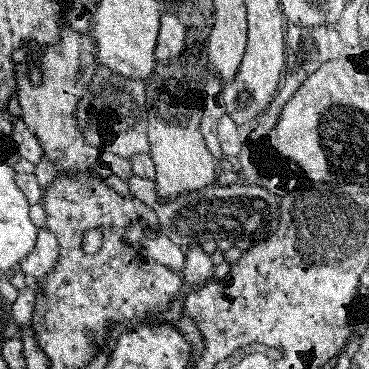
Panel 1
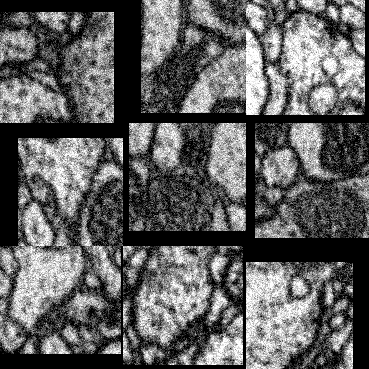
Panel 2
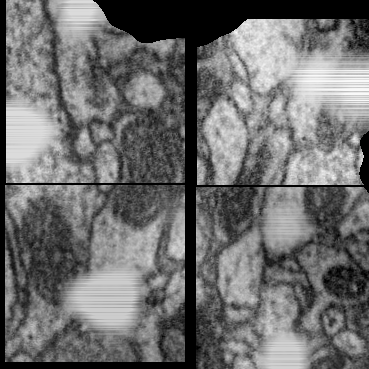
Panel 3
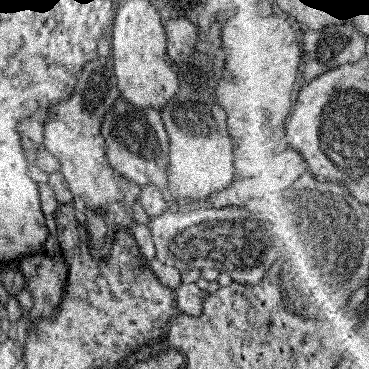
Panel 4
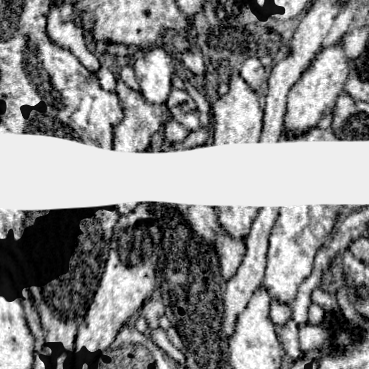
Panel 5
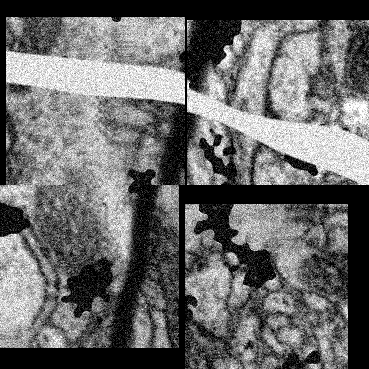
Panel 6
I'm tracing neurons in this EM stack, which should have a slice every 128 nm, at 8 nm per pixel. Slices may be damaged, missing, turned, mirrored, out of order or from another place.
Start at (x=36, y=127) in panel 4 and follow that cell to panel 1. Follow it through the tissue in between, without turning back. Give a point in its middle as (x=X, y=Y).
(x=6, y=122)

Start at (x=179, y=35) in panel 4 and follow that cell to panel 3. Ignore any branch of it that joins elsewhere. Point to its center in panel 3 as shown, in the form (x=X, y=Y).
(x=145, y=90)

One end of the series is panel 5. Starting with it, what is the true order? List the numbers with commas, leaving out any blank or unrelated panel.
5, 6, 3, 2, 1, 4

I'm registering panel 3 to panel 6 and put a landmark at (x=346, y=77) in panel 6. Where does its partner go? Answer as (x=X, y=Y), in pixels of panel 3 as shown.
(x=353, y=125)

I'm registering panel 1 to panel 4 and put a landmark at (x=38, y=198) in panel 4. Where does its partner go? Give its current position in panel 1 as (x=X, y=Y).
(x=28, y=198)

